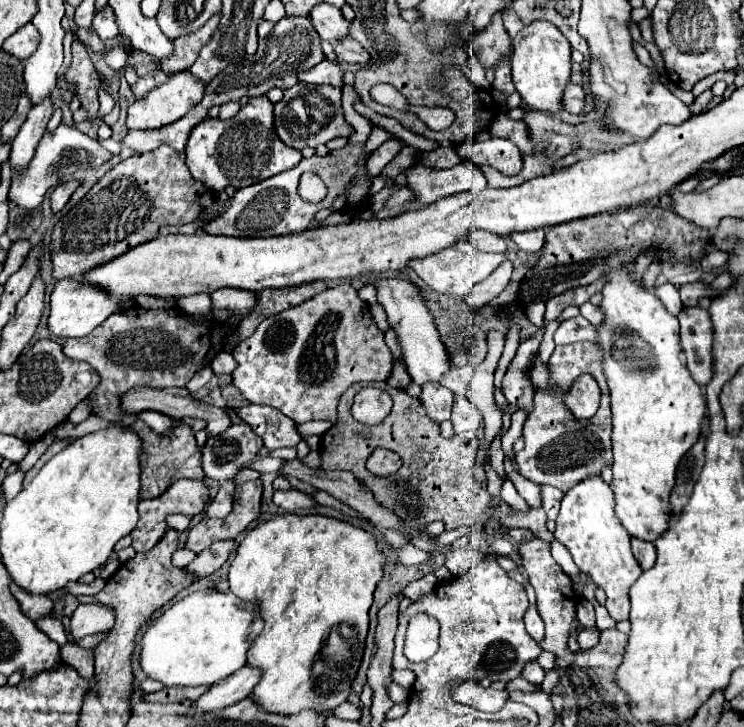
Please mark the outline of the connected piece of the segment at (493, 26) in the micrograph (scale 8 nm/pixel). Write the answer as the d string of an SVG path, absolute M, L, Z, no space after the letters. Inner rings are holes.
M496 12L492 16L492 22L474 36L476 46L472 50L484 68L492 68L502 60L502 56L510 54L510 36L502 24L502 12Z

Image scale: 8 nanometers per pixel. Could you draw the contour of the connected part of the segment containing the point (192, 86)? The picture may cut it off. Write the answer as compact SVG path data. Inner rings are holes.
M188 70L178 72L178 74L170 76L168 82L164 82L160 88L150 90L144 98L136 100L136 102L128 108L126 126L128 126L128 128L136 128L136 130L152 130L152 128L166 126L166 124L178 120L180 116L184 116L194 104L198 104L198 102L202 100L204 88L206 88L206 84L202 84L200 80L196 80Z

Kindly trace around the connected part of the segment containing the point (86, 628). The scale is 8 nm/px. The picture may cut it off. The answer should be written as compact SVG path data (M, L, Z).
M80 604L74 614L72 614L72 624L70 632L74 638L84 638L86 634L98 634L98 632L108 632L114 628L116 616L114 608L106 604Z

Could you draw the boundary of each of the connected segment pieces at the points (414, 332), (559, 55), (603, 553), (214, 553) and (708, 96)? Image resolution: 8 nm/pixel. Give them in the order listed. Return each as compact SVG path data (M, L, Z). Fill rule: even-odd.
M378 280L374 282L378 286L378 302L384 306L390 326L396 330L400 344L402 344L402 358L404 364L408 366L408 374L412 378L412 382L416 384L426 384L426 382L434 382L440 384L442 378L454 370L454 364L450 364L450 356L446 356L446 346L440 342L440 334L434 328L432 316L426 308L426 304L422 302L422 298L418 296L418 290L404 280Z
M532 22L524 26L514 42L512 42L512 80L522 96L522 102L536 112L544 114L558 114L564 110L562 98L564 88L570 82L572 76L572 60L570 60L570 42L564 38L564 34L550 22Z
M586 478L582 484L576 484L562 498L562 508L556 520L554 530L556 540L560 540L572 554L574 562L582 572L586 572L604 592L606 608L616 622L628 620L630 616L630 586L640 578L642 568L630 550L630 536L618 522L614 514L614 494L602 478Z
M224 540L224 542L216 542L212 548L200 552L196 556L196 560L188 566L190 572L196 572L198 576L208 576L216 570L220 570L220 566L228 560L230 556L230 550L234 546L234 540Z
M706 90L706 92L702 92L692 104L690 104L690 110L692 110L692 114L700 114L706 106L708 106L708 102L712 100L712 90Z

